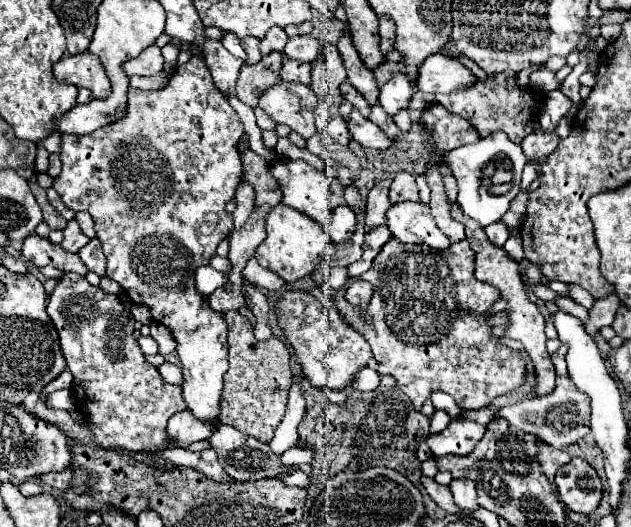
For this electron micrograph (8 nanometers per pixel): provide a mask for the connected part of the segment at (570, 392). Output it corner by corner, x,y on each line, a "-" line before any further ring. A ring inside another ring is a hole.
560,346
550,356
552,362
554,362
554,368
556,368
556,388
554,388
552,394
542,396
542,398
528,398
528,400
522,400
518,404
504,406
504,408
500,408
500,414
498,414
500,418
508,420
512,426
538,436
542,442
546,442
548,446
558,448
558,450
564,450
566,446
580,442
590,432
590,428
588,428
588,416
590,416
588,394
580,392
572,384
572,380
568,376
568,368
566,368
564,356
566,356
566,348
564,346

